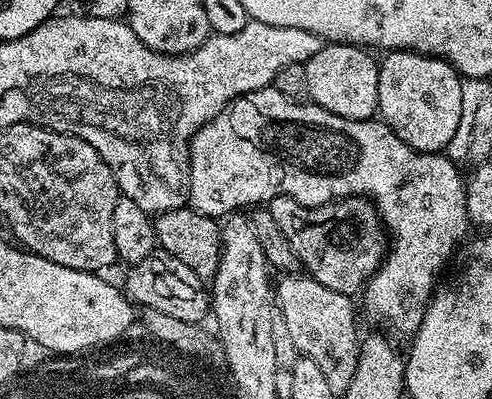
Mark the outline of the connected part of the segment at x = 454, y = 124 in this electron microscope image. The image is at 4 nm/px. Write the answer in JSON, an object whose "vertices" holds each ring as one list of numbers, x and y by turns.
{"vertices":[[390,52,378,62,378,114,413,150,442,152,462,126,463,79,448,62,413,52]]}

